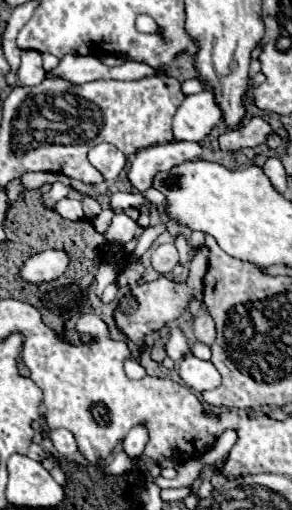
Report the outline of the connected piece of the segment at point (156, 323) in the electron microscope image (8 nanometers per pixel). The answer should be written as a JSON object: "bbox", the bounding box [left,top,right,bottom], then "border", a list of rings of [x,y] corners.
{"bbox":[115,247,209,341],"border":[[[201,247],[201,249],[195,251],[195,255],[191,259],[191,263],[189,263],[189,277],[183,283],[175,283],[169,277],[159,277],[157,281],[143,283],[143,285],[131,289],[119,301],[119,307],[115,309],[115,321],[123,329],[123,333],[131,341],[139,341],[145,335],[149,335],[153,331],[159,331],[167,323],[171,323],[177,317],[181,317],[185,307],[193,299],[203,299],[203,277],[205,277],[205,271],[207,271],[207,263],[209,263],[209,249]]]}

